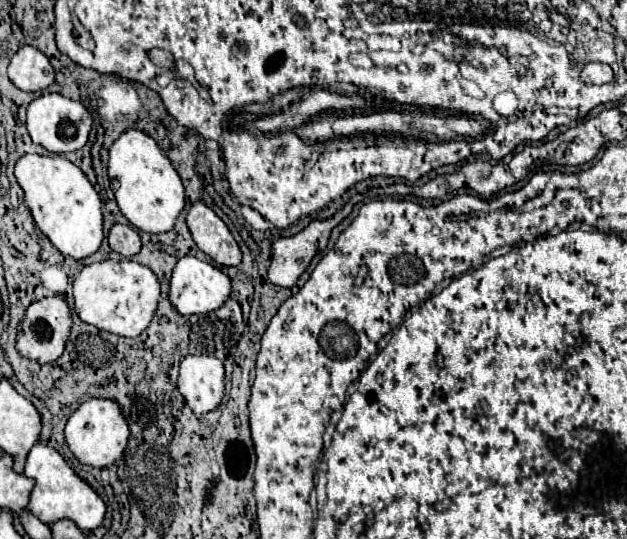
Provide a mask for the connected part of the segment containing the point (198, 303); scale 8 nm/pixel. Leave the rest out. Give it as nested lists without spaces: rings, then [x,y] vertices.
[[[183,256],[173,268],[169,282],[169,302],[179,314],[207,314],[225,304],[231,292],[231,280],[209,262],[203,262],[195,256]]]

